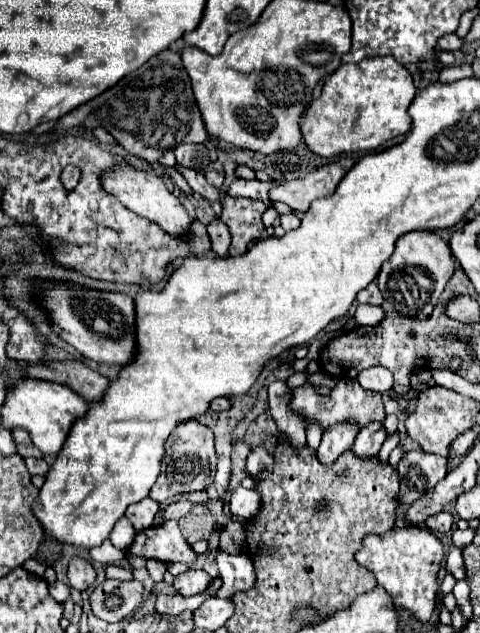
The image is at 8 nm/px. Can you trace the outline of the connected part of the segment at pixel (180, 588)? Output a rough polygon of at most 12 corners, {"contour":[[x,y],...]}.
{"contour":[[189,569],[175,577],[175,589],[185,597],[205,593],[213,577]]}

